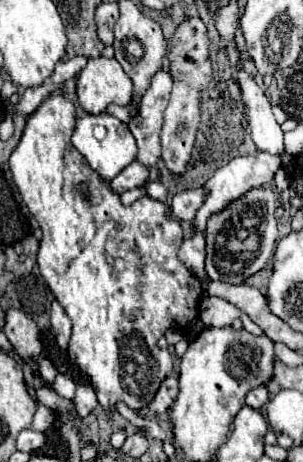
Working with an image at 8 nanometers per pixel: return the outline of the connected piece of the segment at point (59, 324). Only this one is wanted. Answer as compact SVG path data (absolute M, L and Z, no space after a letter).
M52 302L52 334L56 336L56 342L60 346L62 352L66 352L68 348L68 340L70 340L70 320L66 318L66 312L62 310L62 306L58 306L58 302Z

